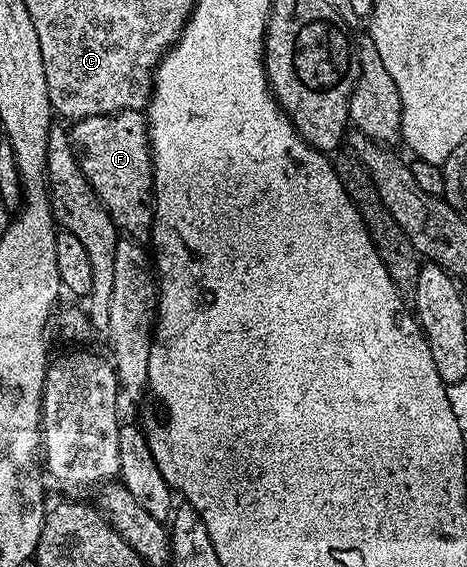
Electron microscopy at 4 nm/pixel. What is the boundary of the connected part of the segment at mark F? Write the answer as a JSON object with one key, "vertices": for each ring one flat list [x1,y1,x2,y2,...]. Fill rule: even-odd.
{"vertices":[[118,111,114,115,77,119,71,124,70,134,78,165,117,228,133,240,147,240,152,229,154,196,152,149,145,116,140,111]]}

